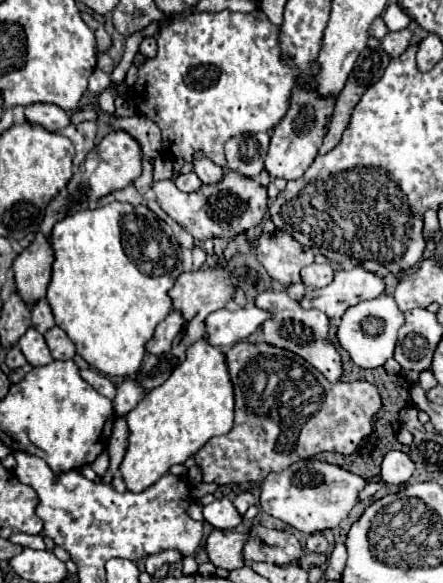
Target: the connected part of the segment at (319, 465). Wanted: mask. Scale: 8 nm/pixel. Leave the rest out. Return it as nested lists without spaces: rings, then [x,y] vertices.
[[[301,459],[281,473],[267,475],[267,479],[261,483],[259,501],[265,513],[281,519],[283,523],[303,533],[317,533],[337,527],[355,507],[357,495],[363,487],[365,481],[359,475],[353,475],[337,465]]]

